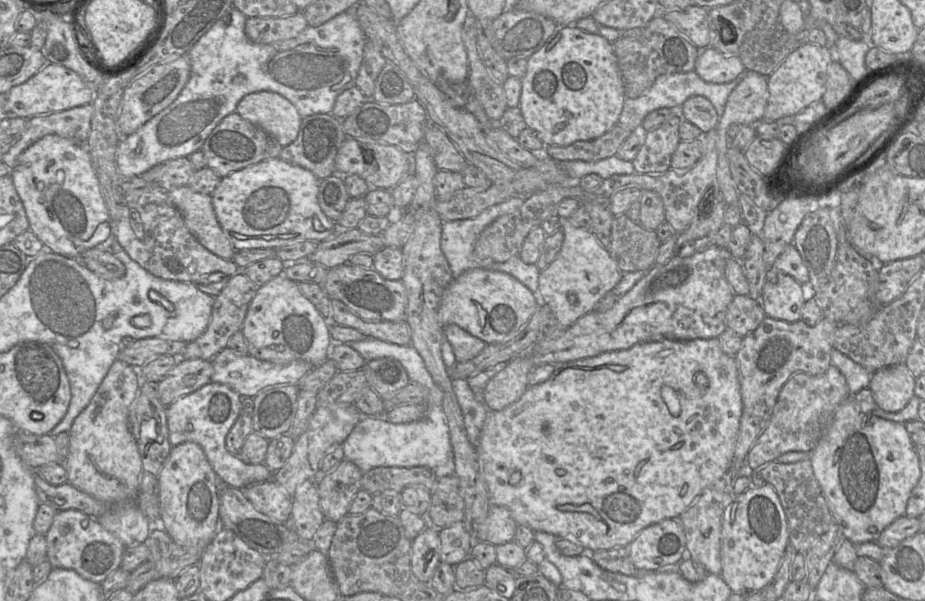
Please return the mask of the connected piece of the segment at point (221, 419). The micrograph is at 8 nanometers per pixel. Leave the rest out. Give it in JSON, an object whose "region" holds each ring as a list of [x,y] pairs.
{"region":[[[209,382],[198,390],[175,400],[166,409],[171,446],[184,442],[197,443],[203,449],[222,485],[240,490],[252,484],[271,480],[274,475],[264,462],[247,464],[226,448],[226,436],[239,417],[241,407],[242,396],[236,391],[225,384]]]}

